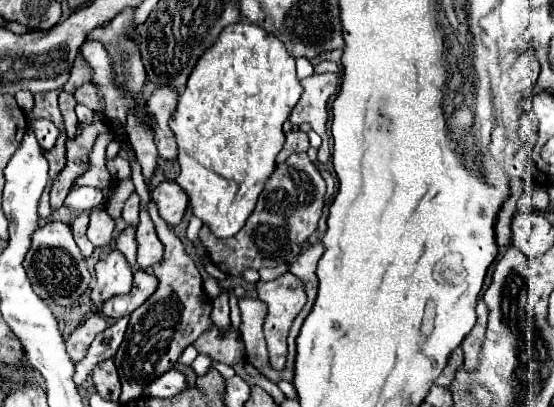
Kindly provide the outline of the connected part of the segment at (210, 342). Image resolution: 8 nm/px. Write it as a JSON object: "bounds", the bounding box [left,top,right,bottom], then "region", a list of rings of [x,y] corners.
{"bounds":[194,326,244,364],"region":[[[212,326],[212,330],[204,332],[194,344],[198,354],[206,354],[212,358],[212,362],[224,362],[224,364],[238,364],[244,358],[244,344],[240,342],[240,336],[234,328],[230,328],[224,336]]]}

